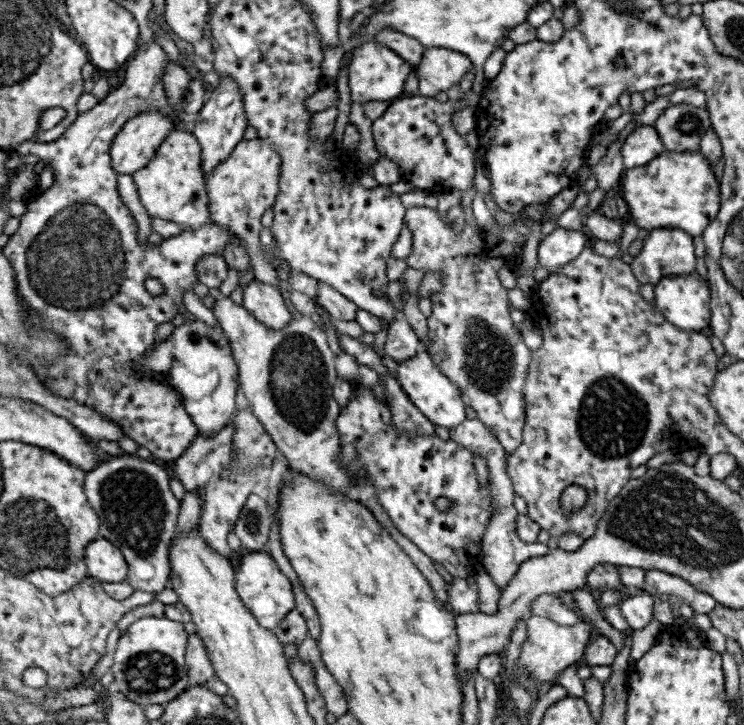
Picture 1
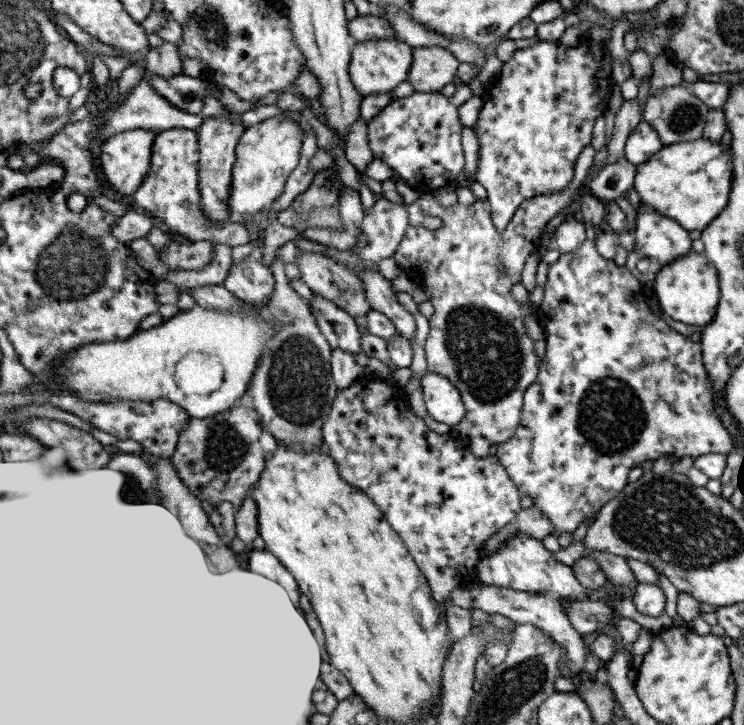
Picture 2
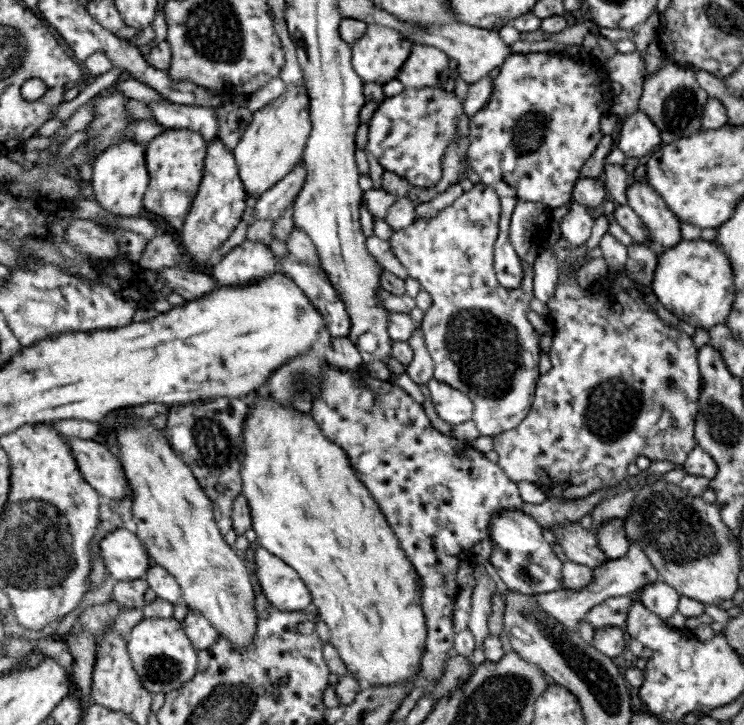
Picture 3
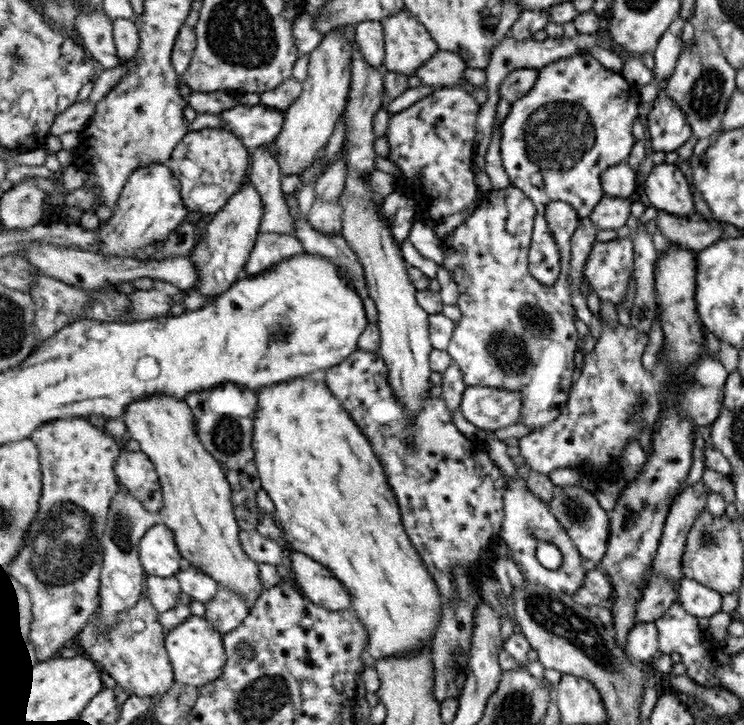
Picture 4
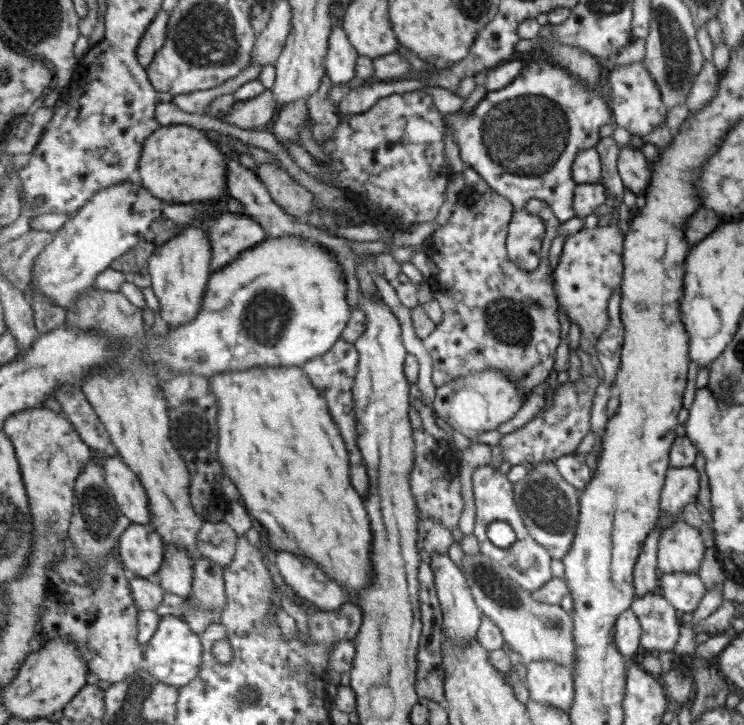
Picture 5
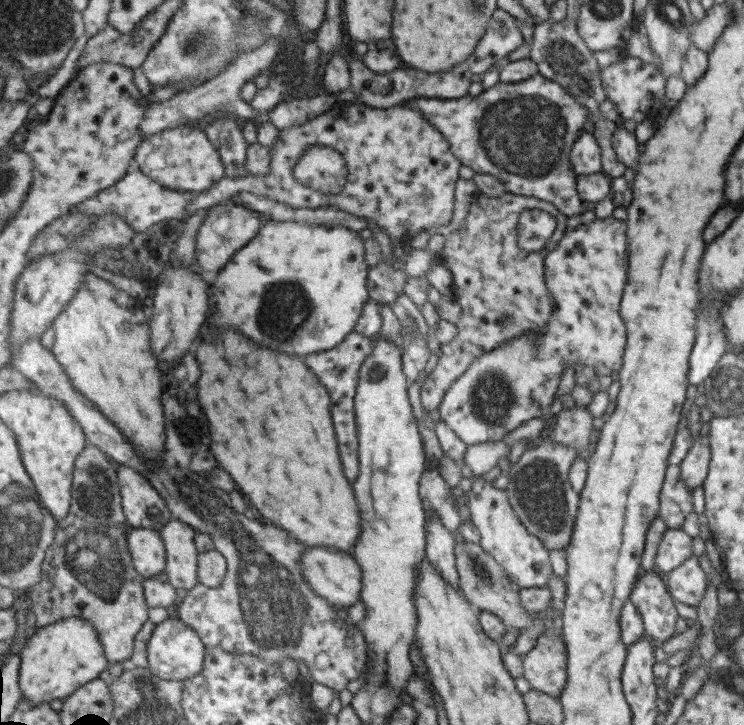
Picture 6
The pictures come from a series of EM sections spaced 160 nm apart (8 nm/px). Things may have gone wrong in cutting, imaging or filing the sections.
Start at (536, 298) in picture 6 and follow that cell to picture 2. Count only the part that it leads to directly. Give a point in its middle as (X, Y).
(477, 339)

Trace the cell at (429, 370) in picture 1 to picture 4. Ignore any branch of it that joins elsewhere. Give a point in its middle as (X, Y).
(496, 409)

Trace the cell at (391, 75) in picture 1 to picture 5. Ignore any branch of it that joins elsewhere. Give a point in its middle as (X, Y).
(368, 21)

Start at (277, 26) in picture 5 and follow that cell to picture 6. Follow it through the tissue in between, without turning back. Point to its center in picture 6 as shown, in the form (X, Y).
(222, 97)

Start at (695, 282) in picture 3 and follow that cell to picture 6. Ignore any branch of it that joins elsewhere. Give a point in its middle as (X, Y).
(734, 260)

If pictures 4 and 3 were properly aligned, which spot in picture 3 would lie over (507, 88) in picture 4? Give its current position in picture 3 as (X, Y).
(477, 86)

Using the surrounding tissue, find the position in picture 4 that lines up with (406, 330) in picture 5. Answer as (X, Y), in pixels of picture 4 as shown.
(434, 331)

